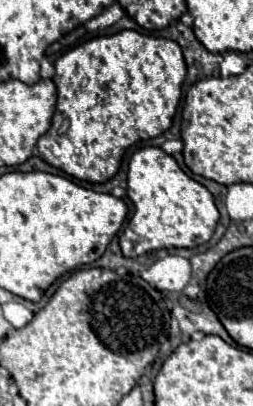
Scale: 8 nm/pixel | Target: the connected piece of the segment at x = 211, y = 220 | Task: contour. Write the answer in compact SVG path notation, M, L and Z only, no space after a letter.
M161 147L135 151L129 161L127 195L135 203L135 215L119 239L125 257L139 257L163 247L197 247L207 243L215 233L219 211L213 195L207 187L191 179Z

